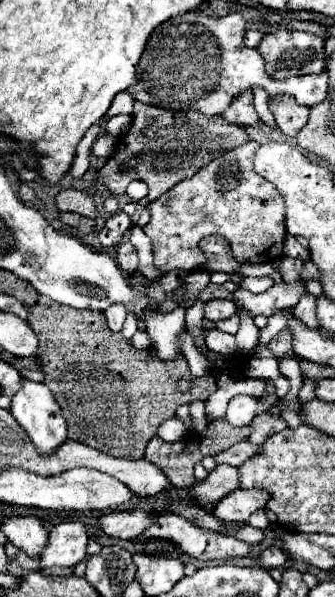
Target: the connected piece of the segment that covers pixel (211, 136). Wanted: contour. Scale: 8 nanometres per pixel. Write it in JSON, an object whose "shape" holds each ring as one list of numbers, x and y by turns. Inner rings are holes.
{"shape":[[134,101,132,127,120,139,114,155,106,161,106,165,94,173,94,185,90,185,88,189,76,189,76,187,62,189,56,195,56,205,60,211,70,211,95,219,98,215,93,199,96,187,100,187,102,183,112,195,124,195,128,183,134,179,144,181,150,189,148,199,156,201,176,183,188,179,218,155,246,141,248,141,246,129,240,125,226,123,224,117,206,117,198,111,168,111]]}

